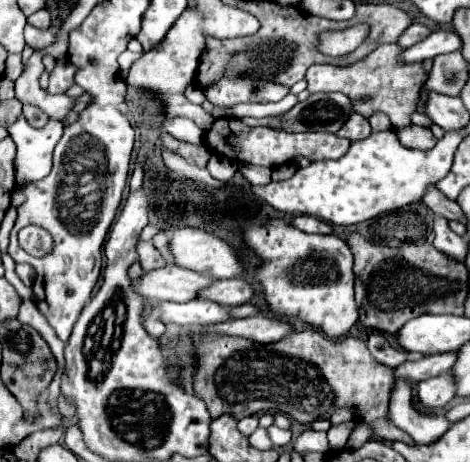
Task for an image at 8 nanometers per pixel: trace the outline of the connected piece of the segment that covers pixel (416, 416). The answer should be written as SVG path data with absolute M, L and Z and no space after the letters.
M396 379L396 389L390 399L390 409L386 419L406 431L418 445L434 443L438 441L448 429L450 421L446 417L432 417L432 415L422 415L418 413L412 403L412 391L408 381Z

